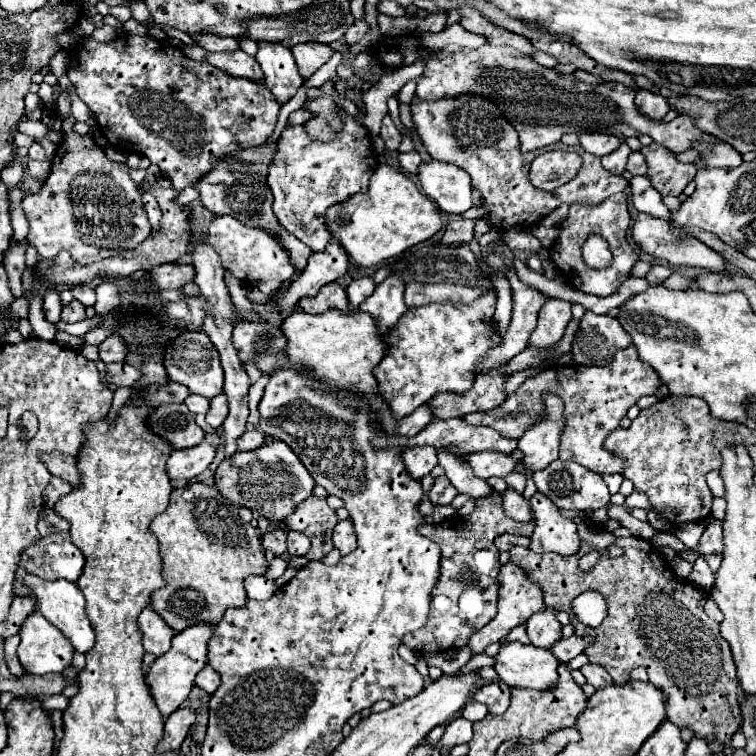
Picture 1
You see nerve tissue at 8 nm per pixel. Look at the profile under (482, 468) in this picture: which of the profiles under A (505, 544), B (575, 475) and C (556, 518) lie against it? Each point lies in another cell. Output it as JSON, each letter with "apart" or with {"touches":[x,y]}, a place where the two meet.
{"A":"apart","B":"apart","C":"apart"}

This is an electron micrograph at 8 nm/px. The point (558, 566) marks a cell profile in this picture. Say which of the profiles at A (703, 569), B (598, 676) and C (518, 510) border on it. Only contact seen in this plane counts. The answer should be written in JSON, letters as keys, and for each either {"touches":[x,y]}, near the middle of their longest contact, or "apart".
{"A":{"touches":[697,586]},"B":{"touches":[605,669]},"C":"apart"}

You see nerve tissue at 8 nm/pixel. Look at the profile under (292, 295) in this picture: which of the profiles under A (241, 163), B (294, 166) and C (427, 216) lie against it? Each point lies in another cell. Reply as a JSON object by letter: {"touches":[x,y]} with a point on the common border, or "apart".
{"A":{"touches":[306,263]},"B":{"touches":[323,248]},"C":{"touches":[343,247]}}

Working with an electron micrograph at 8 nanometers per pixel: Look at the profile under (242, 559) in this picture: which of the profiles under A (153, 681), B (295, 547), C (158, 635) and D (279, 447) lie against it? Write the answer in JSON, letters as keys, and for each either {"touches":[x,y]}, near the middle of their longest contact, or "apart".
{"A":{"touches":[195,624]},"B":"apart","C":{"touches":[163,618]},"D":{"touches":[225,496]}}

